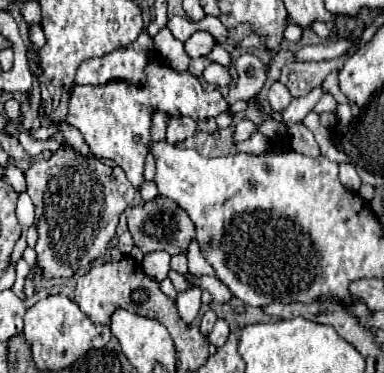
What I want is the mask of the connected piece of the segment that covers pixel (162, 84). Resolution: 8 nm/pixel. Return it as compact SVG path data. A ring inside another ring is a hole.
M153 56L149 60L145 74L145 86L133 86L127 82L109 82L105 86L73 86L69 98L69 112L65 118L69 126L77 128L83 134L91 152L97 158L109 158L119 164L135 188L141 188L145 184L145 144L149 140L153 108L159 108L167 116L189 116L193 120L217 118L229 108L227 100L221 96L219 90L205 92L201 82L191 72L179 74L169 68L159 56Z

